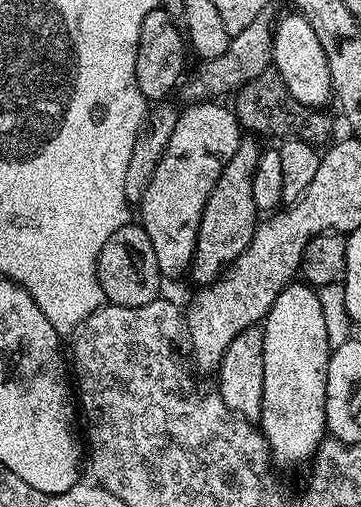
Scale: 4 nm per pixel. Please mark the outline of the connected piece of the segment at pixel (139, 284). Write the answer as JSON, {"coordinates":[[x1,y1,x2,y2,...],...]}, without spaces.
{"coordinates":[[138,222,123,224,111,235,109,242,101,246,97,274,108,304,136,308,160,299,161,275,158,270,157,256,153,254,153,242,149,242,149,234]]}

